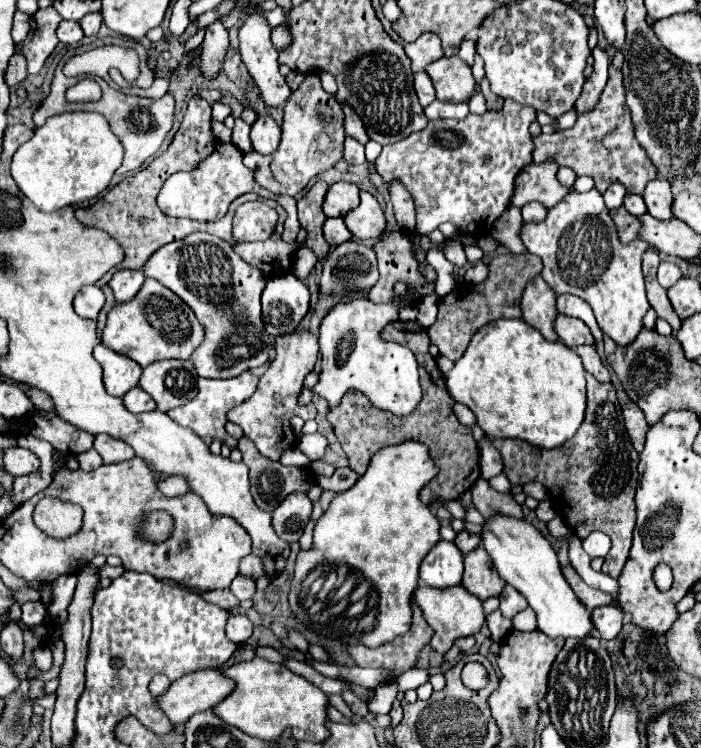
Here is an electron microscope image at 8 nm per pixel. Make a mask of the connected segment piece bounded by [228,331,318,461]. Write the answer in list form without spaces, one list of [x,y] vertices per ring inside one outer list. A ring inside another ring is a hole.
[[[294,331],[292,335],[276,337],[274,349],[276,349],[276,357],[266,369],[266,373],[260,377],[258,389],[244,403],[228,411],[228,421],[240,425],[264,457],[278,461],[286,449],[296,445],[290,419],[294,415],[300,415],[304,421],[308,421],[314,419],[317,414],[314,403],[300,405],[298,397],[304,385],[304,377],[314,369],[318,357],[318,339],[310,331]]]

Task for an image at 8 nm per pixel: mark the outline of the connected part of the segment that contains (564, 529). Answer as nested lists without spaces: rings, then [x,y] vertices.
[[[560,517],[548,521],[548,529],[550,529],[550,533],[556,535],[556,537],[566,537],[566,535],[572,533],[572,529],[570,529],[570,527],[560,519]]]

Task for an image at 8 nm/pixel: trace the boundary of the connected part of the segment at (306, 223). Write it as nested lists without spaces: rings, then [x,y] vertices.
[[[318,181],[298,201],[300,227],[306,231],[304,245],[308,245],[316,253],[318,261],[324,261],[328,251],[330,251],[330,245],[326,243],[326,239],[322,235],[322,223],[326,221],[326,217],[322,213],[322,201],[324,201],[326,191],[328,191],[328,185],[324,181]]]

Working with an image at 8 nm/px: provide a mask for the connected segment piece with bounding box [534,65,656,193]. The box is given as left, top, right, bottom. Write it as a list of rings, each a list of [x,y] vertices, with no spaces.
[[[610,65],[610,77],[604,93],[600,95],[598,105],[584,115],[578,115],[574,127],[556,131],[552,135],[534,137],[536,151],[534,163],[554,161],[560,167],[570,167],[576,175],[588,175],[594,179],[594,185],[600,193],[606,191],[612,183],[622,183],[628,193],[642,193],[646,183],[656,177],[656,167],[646,157],[642,147],[636,143],[634,127],[630,121],[630,111],[624,103],[624,85],[622,73]]]

